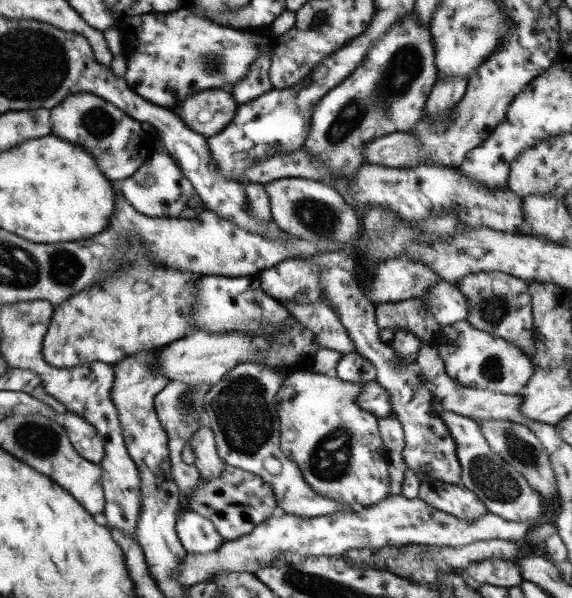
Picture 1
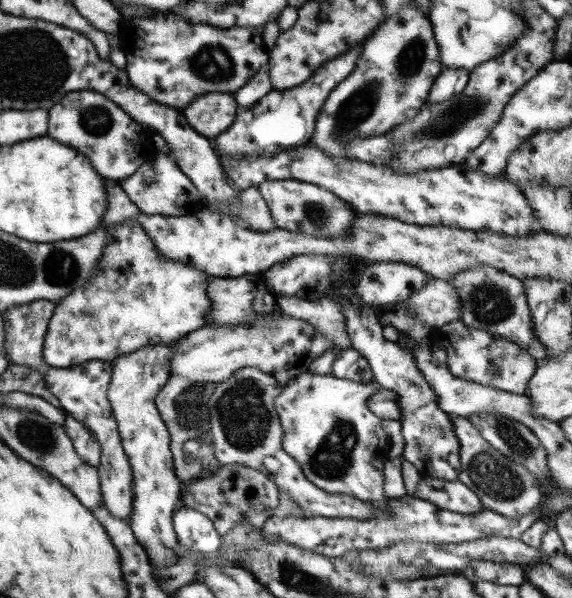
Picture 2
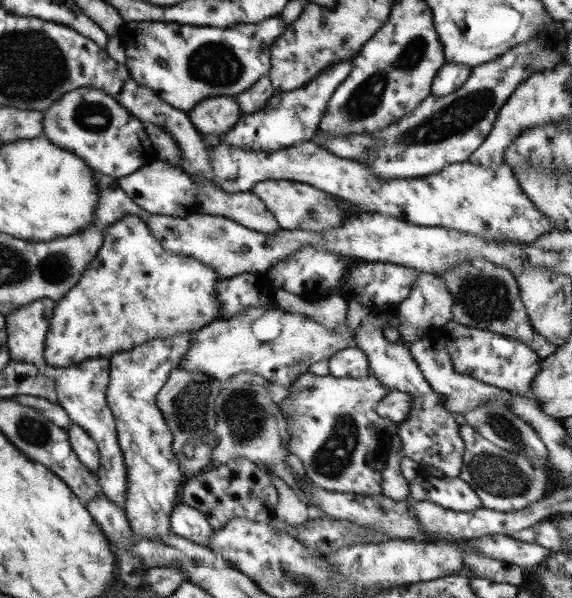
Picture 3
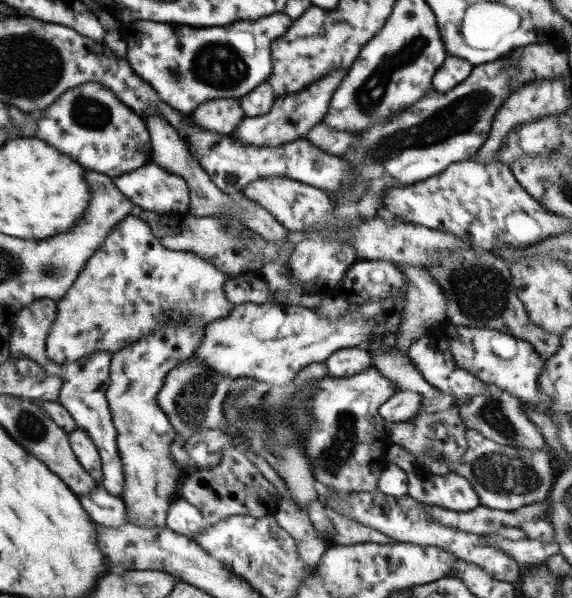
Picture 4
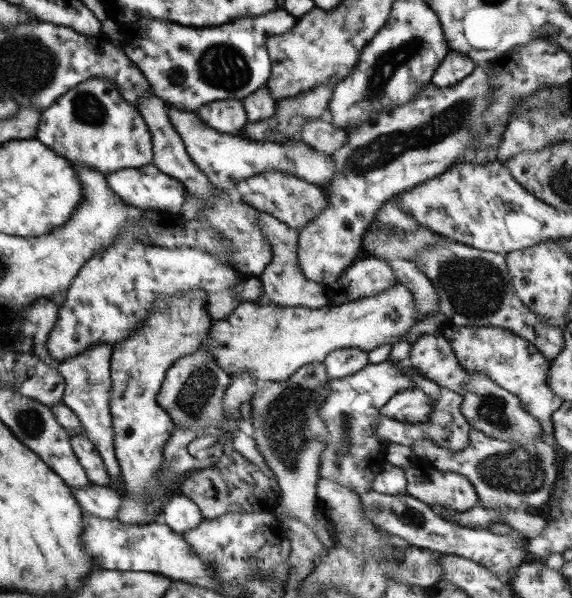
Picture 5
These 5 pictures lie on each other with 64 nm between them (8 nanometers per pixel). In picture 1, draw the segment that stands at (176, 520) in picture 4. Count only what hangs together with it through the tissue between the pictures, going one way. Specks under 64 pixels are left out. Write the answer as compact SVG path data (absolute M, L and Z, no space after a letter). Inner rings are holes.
M184 507L175 519L175 532L183 550L191 556L216 551L224 542L209 519Z

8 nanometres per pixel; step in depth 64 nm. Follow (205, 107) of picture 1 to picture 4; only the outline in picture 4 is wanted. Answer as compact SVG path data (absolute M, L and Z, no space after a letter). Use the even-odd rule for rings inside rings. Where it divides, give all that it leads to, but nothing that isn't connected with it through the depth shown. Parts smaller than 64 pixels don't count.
M229 98L207 100L196 106L190 116L194 120L194 124L200 128L221 136L231 136L243 120L239 102L237 99L229 100Z

